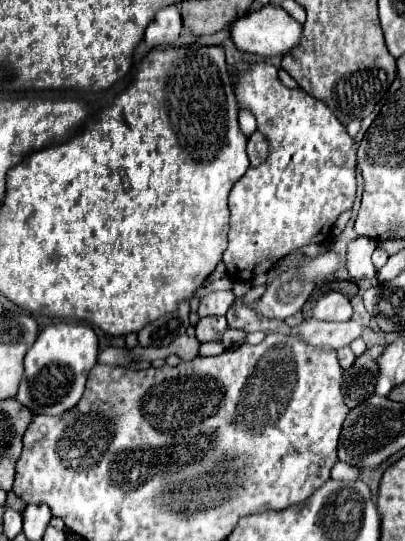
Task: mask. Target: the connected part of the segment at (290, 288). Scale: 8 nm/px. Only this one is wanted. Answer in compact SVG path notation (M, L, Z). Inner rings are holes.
M328 250L324 254L318 254L314 258L310 258L304 266L300 268L290 268L290 270L284 270L264 292L264 296L260 298L260 302L256 304L256 312L264 318L278 318L278 320L286 320L290 316L294 316L296 312L302 310L302 306L306 304L308 296L312 294L314 290L314 280L316 278L322 278L322 276L328 276L328 274L334 274L342 264L342 258L334 252L334 250Z

